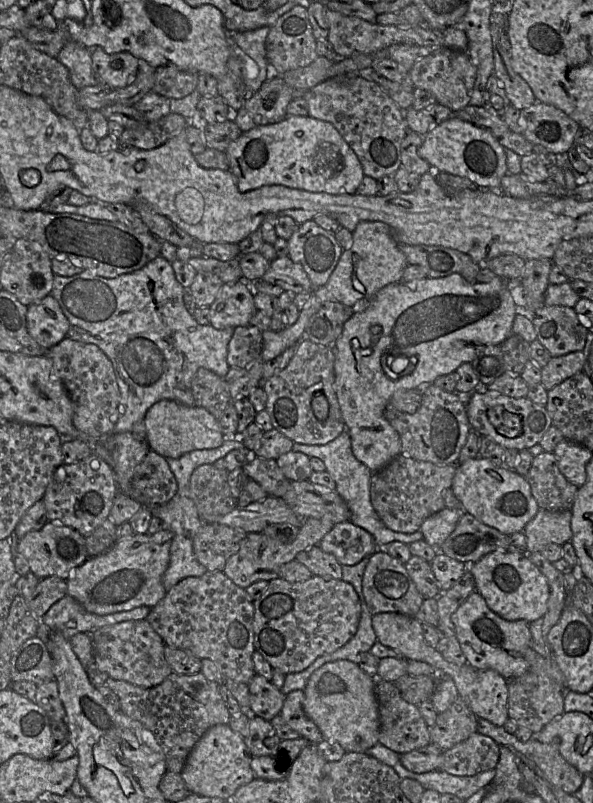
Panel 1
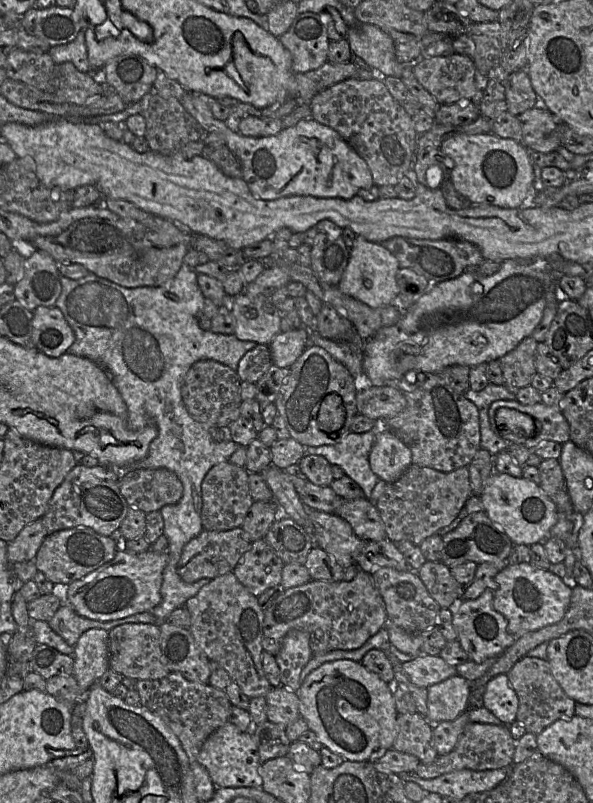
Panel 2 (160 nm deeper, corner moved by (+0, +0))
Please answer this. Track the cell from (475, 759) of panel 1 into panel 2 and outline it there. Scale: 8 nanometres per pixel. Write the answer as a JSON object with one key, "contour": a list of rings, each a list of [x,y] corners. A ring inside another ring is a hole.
{"contour":[[[468,723],[454,750],[438,756],[430,764],[420,763],[414,775],[422,779],[434,779],[458,770],[485,771],[509,767],[513,763],[516,741],[506,725]]]}

